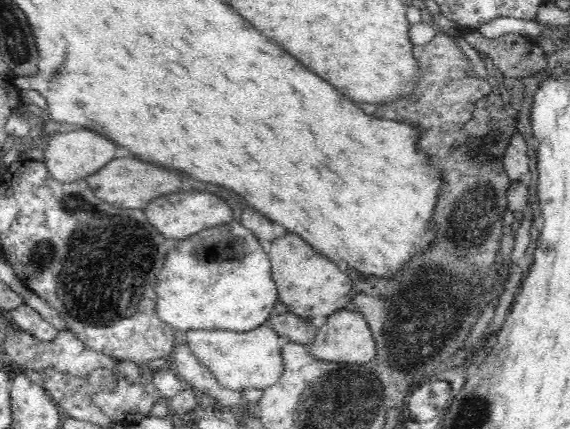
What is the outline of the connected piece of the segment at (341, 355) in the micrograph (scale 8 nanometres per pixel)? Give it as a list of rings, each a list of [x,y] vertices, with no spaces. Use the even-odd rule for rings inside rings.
[[[345,308],[335,311],[317,330],[309,350],[315,359],[338,363],[368,363],[376,355],[376,343],[364,316],[358,311]]]

